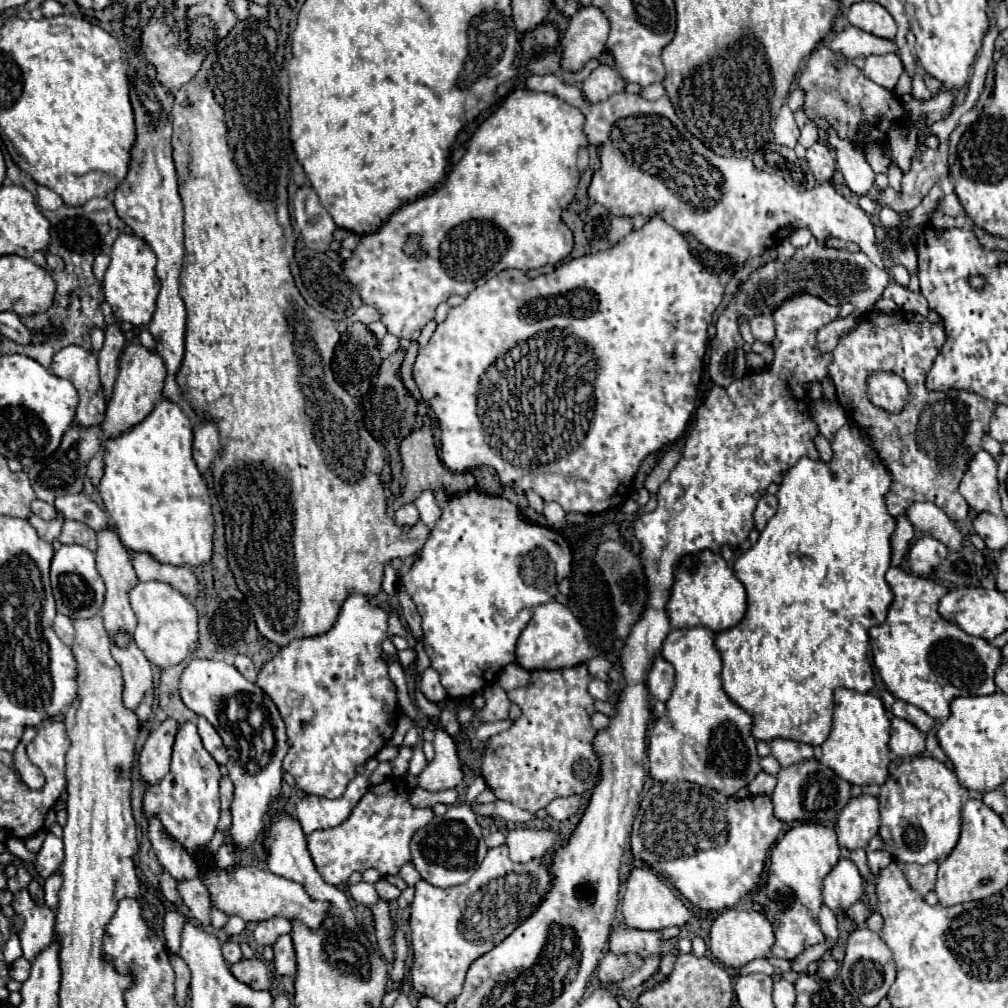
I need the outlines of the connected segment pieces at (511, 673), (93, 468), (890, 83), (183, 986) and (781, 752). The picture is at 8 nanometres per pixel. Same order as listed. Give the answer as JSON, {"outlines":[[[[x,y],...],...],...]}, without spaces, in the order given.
{"outlines":[[[[507,664],[497,676],[497,684],[503,690],[513,690],[513,688],[519,688],[519,686],[523,686],[527,682],[529,682],[529,672],[523,670],[517,664]]],[[[99,450],[93,458],[91,458],[91,462],[89,462],[89,466],[87,466],[87,476],[91,478],[91,482],[93,482],[93,486],[97,486],[99,484],[99,480],[103,478],[103,468],[105,468],[105,464],[103,464],[103,450]]],[[[883,54],[883,56],[867,56],[863,74],[879,84],[885,90],[893,90],[899,76],[903,74],[903,62],[897,54]]],[[[171,954],[171,964],[175,970],[175,1002],[179,1006],[185,1006],[187,1000],[187,990],[189,990],[189,968],[183,964],[183,960],[177,954]]],[[[777,738],[777,740],[771,740],[769,746],[771,746],[771,754],[779,760],[779,764],[783,768],[791,766],[791,764],[797,764],[799,760],[807,760],[807,758],[813,756],[813,748],[811,746],[795,742],[795,740]]]]}

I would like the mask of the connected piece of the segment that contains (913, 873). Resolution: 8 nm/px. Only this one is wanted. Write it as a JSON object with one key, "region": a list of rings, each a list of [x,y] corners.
{"region":[[[937,862],[919,866],[919,864],[899,864],[899,868],[903,868],[911,888],[915,892],[919,892],[921,896],[925,896],[927,892],[931,892],[935,888],[937,882]]]}

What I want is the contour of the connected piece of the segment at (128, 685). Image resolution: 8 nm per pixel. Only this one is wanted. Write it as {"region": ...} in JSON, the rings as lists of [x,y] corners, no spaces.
{"region":[[[133,638],[125,646],[117,646],[113,642],[111,654],[123,670],[123,680],[125,680],[123,702],[125,702],[127,708],[137,708],[137,704],[141,702],[145,690],[149,690],[153,686],[151,664],[143,656],[143,652],[135,646]]]}

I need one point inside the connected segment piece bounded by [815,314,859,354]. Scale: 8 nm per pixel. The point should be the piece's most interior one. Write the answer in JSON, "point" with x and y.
{"point":[828,336]}

